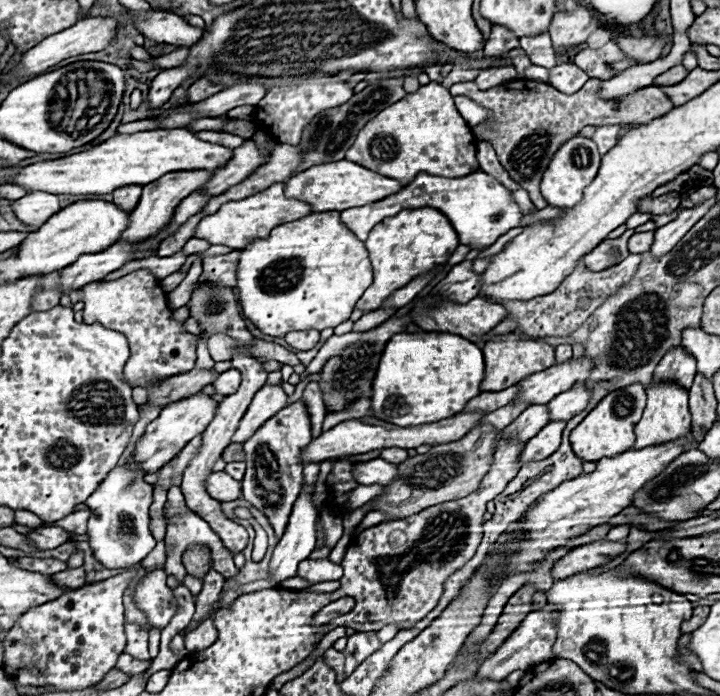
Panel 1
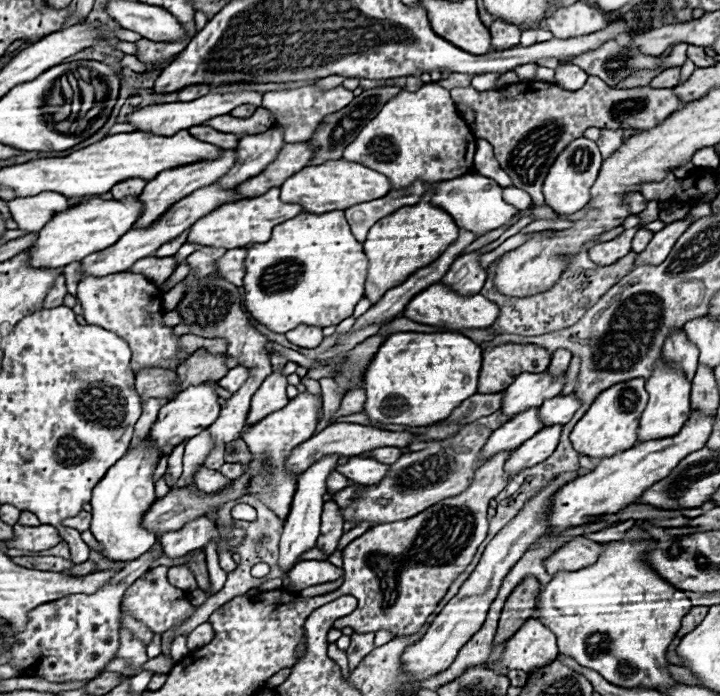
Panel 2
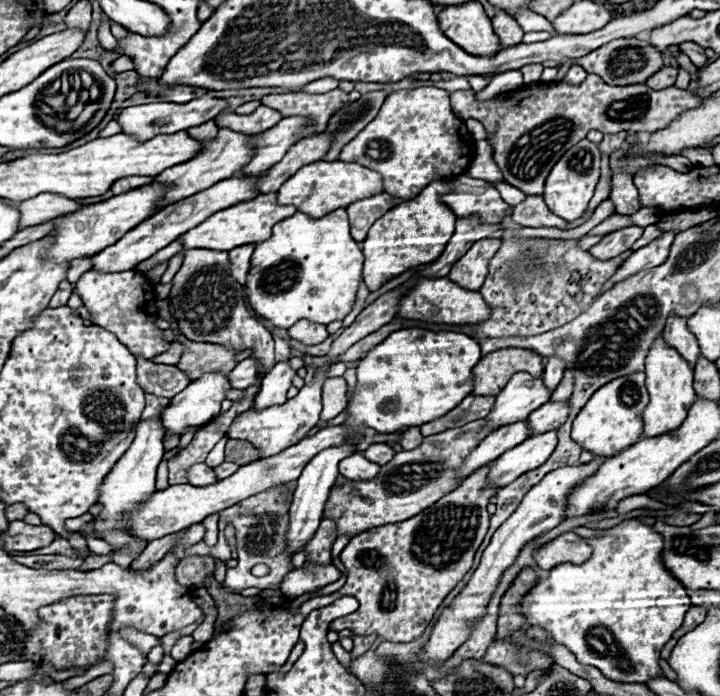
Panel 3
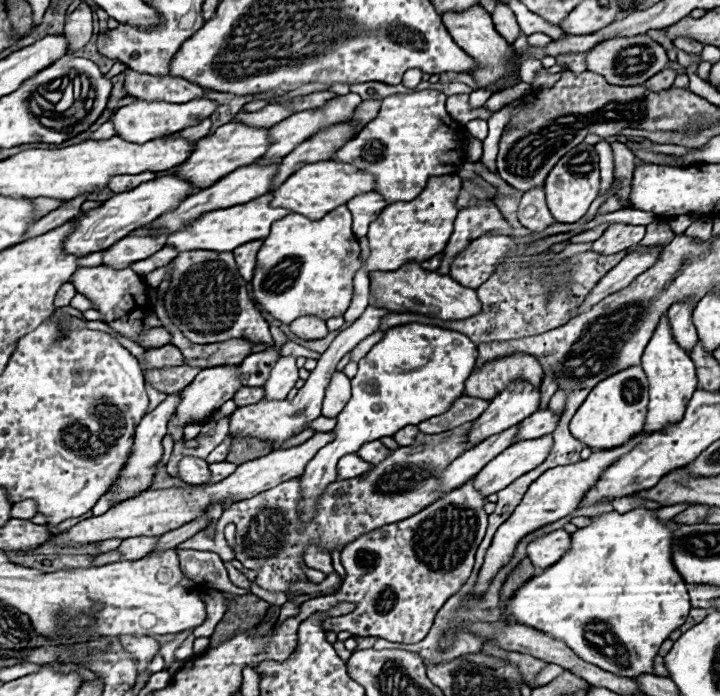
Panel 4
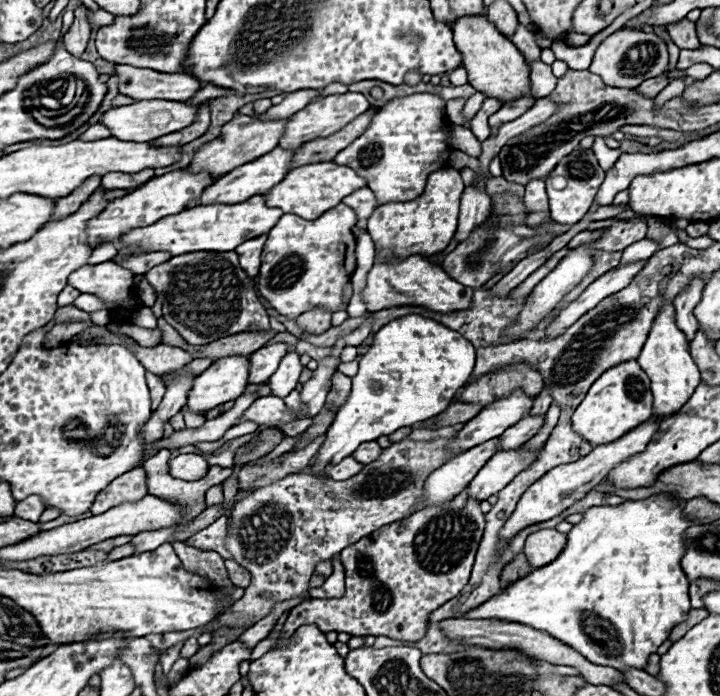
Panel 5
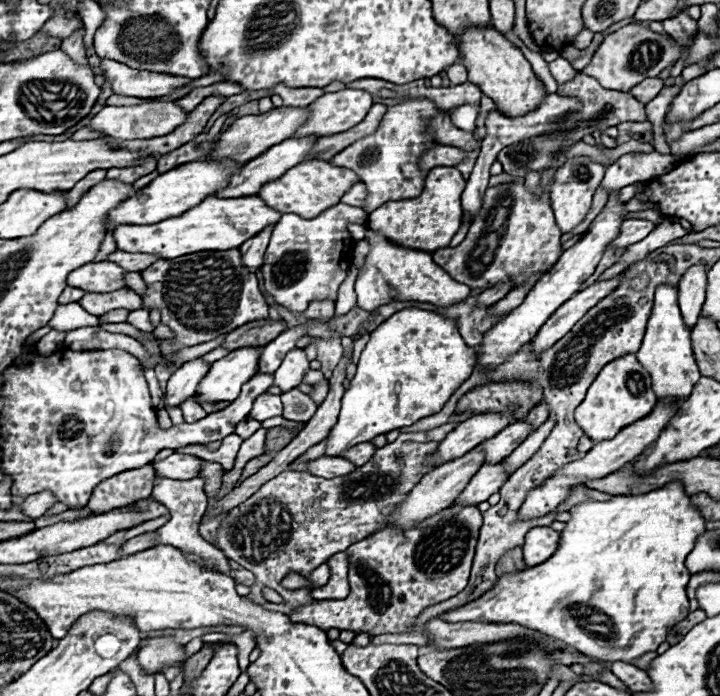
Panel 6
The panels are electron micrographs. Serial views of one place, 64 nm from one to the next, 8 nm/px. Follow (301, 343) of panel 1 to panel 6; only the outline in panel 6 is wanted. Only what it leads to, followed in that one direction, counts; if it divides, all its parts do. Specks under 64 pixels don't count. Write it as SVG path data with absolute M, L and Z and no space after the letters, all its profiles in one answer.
M312 300L306 310L306 318L314 322L328 322L334 314L334 302L332 300Z

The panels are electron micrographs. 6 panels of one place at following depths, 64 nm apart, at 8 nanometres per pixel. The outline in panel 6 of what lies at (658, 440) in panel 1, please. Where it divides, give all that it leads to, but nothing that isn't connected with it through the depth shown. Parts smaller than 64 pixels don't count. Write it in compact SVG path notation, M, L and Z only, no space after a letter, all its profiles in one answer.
M658 284L652 314L646 326L646 334L644 334L642 346L636 352L636 356L650 372L652 388L658 394L658 400L666 400L666 396L668 398L674 396L682 402L686 400L686 396L690 396L690 388L694 388L694 384L700 380L700 372L698 372L698 366L692 354L690 328L682 320L676 296L678 296L678 286Z

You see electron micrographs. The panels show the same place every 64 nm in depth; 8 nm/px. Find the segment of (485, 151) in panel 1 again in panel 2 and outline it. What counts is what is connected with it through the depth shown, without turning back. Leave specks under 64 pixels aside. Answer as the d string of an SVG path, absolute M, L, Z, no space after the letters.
M486 140L476 142L476 156L474 156L474 170L472 172L478 172L480 176L490 176L496 184L502 184L504 188L512 186L506 172L498 166L498 162L494 158L494 150Z

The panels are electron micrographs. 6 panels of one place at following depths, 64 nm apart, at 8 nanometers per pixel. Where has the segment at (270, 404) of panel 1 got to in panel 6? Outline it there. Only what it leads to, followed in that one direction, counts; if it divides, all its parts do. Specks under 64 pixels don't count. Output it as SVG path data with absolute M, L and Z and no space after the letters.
M294 348L292 352L286 354L284 362L274 372L274 384L282 388L282 392L288 392L298 384L302 384L302 378L306 376L308 370L310 370L310 360L306 358L306 350Z

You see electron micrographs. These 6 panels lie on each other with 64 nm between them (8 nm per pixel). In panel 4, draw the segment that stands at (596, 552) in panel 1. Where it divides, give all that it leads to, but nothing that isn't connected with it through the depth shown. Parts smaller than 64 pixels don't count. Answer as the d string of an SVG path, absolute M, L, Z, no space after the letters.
M564 530L548 532L526 546L526 556L536 568L548 568L570 550L570 534Z

